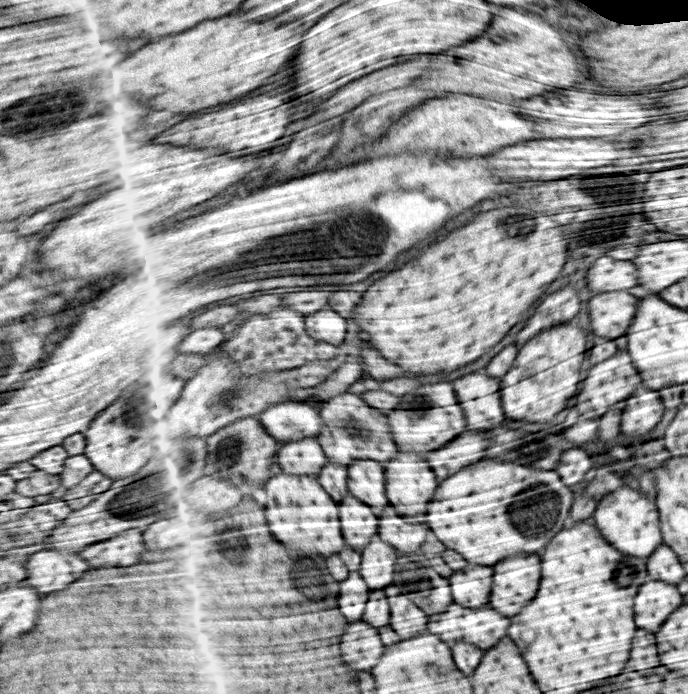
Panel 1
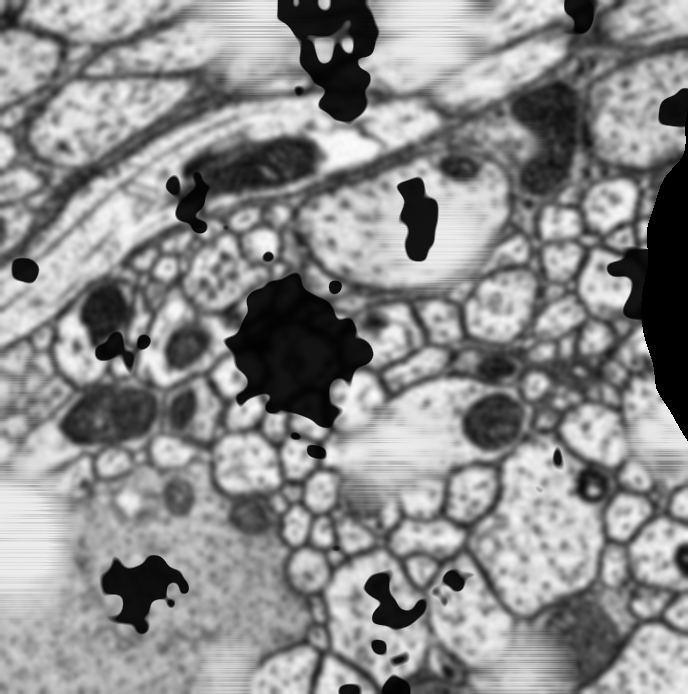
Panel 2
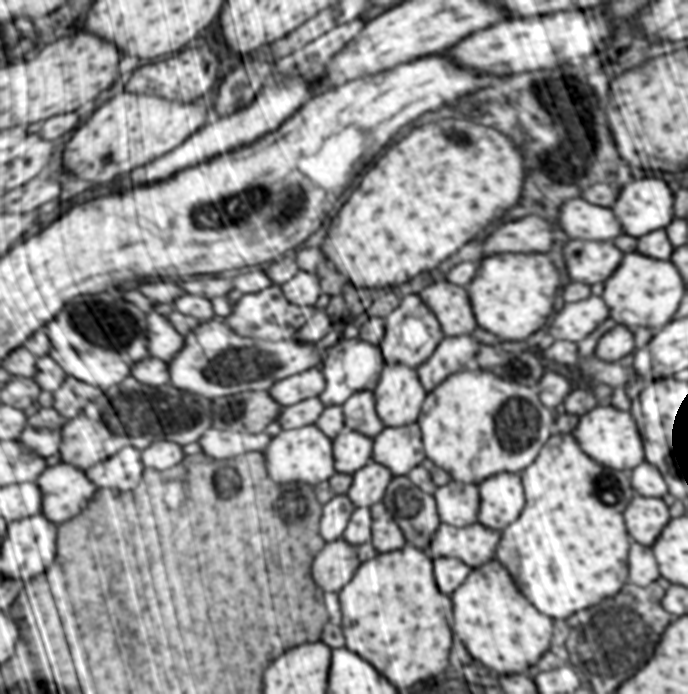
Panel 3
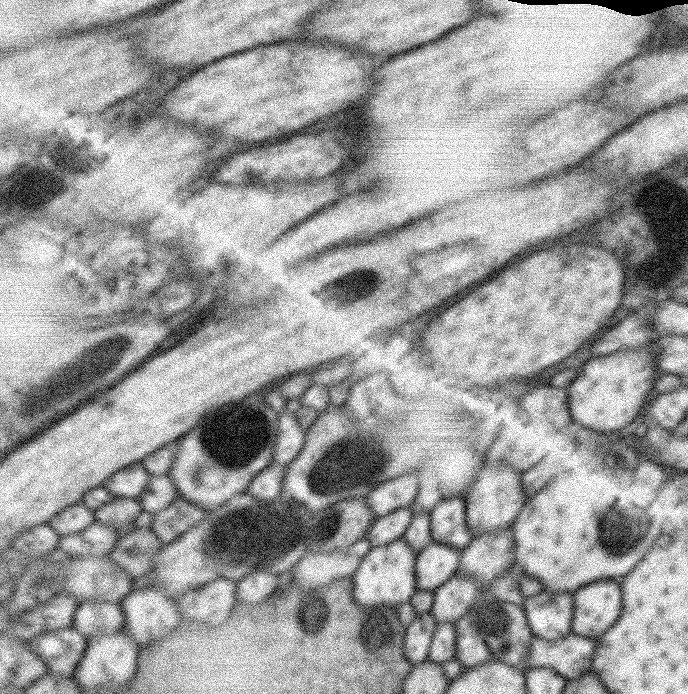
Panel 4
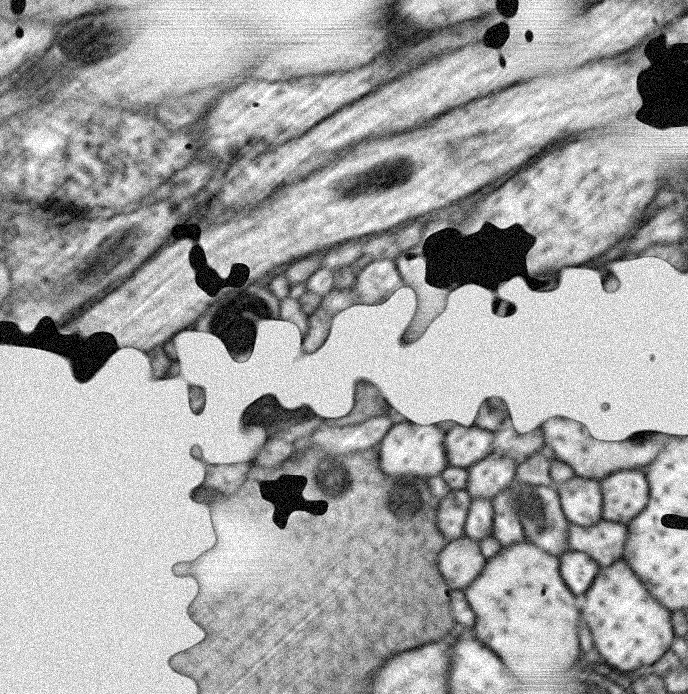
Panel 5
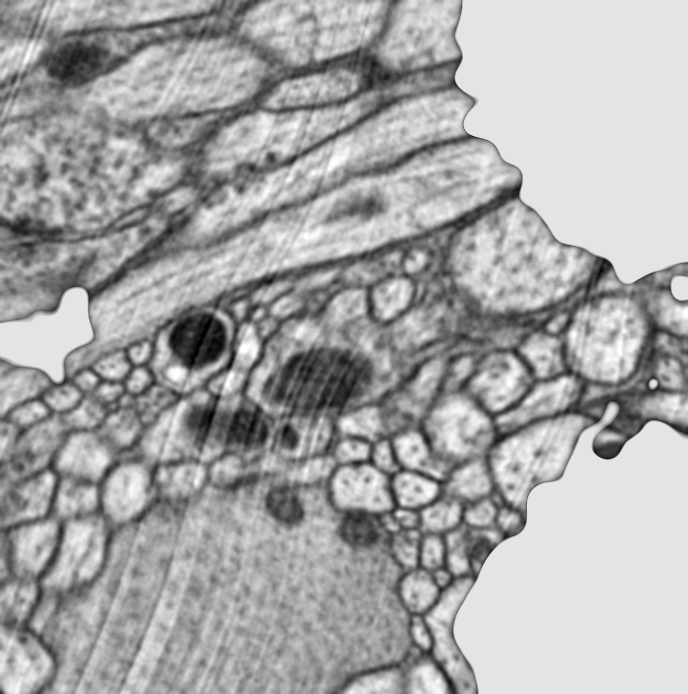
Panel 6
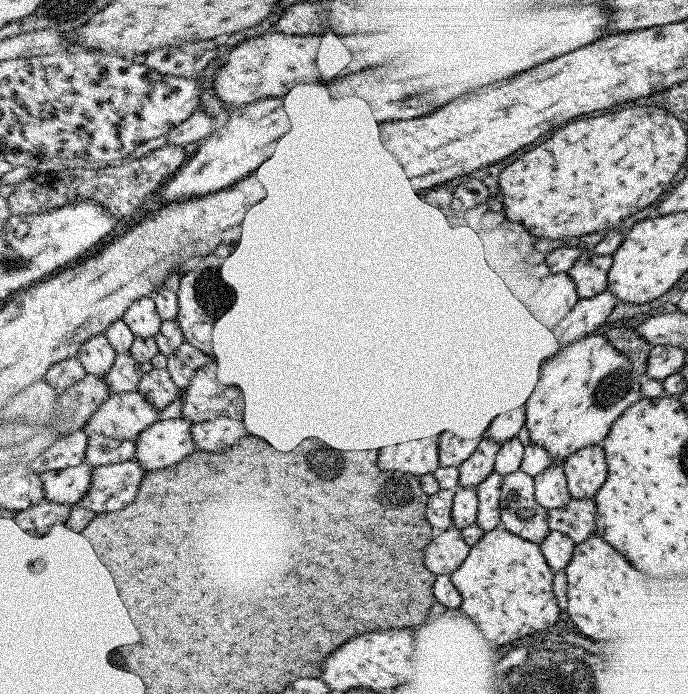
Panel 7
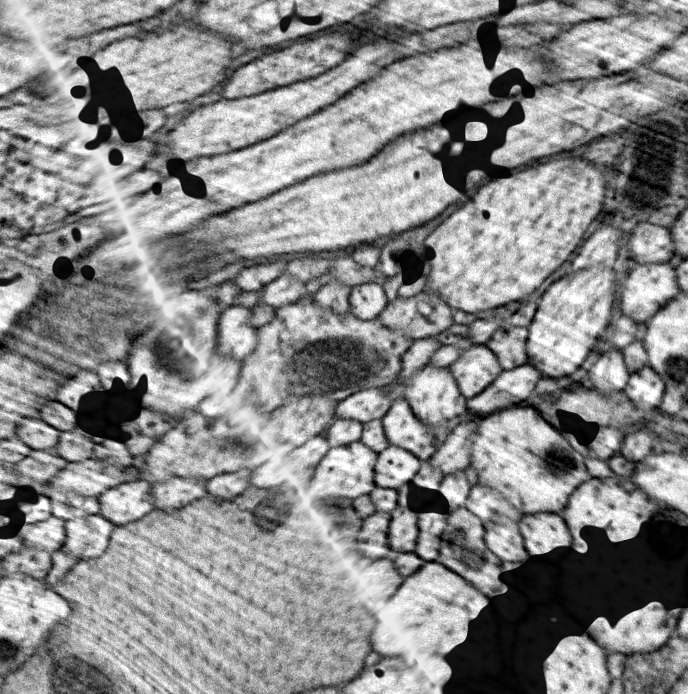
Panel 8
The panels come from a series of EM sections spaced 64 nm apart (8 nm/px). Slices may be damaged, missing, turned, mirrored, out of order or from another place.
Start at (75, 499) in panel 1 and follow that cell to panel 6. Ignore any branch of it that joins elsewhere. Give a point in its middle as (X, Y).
(149, 406)

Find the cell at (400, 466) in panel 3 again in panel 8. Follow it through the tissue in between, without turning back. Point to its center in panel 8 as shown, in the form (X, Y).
(457, 455)

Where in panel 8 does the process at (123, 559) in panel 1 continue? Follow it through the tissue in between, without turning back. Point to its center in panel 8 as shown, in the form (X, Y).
(179, 492)

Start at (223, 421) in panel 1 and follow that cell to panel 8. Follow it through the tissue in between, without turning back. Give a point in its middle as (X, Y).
(310, 350)

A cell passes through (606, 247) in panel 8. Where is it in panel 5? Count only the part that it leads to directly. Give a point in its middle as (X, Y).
(667, 228)

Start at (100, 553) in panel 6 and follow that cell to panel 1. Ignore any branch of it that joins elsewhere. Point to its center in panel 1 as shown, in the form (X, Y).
(8, 617)

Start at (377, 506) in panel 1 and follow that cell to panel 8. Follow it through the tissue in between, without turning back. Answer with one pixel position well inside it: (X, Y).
(405, 428)

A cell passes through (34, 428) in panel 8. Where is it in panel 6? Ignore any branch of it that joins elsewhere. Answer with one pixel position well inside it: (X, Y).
(62, 399)

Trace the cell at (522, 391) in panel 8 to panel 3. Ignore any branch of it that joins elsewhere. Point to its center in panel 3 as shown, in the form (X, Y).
(451, 356)

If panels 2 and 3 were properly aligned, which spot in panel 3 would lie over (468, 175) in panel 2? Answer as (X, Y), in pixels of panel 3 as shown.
(467, 146)

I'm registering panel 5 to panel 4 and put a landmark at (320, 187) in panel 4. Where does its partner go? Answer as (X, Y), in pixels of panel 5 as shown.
(354, 80)

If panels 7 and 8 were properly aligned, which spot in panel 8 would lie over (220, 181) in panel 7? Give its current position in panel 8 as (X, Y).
(167, 225)

